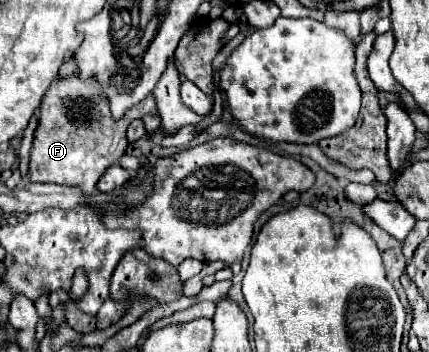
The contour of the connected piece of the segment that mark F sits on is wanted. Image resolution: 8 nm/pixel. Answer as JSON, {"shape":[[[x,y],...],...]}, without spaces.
{"shape":[[[78,75],[56,77],[40,105],[38,127],[30,151],[28,179],[40,183],[78,185],[86,195],[92,195],[104,171],[118,163],[118,159],[126,153],[126,127],[130,121],[148,113],[158,113],[154,95],[148,95],[144,101],[128,109],[120,119],[114,119],[108,97],[100,93],[100,87],[94,83],[94,79],[84,81]]]}

